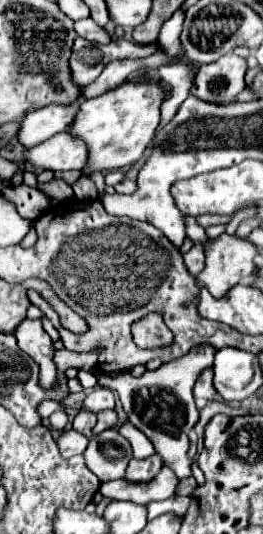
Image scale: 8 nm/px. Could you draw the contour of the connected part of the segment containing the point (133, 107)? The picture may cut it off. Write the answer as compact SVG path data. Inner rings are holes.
M122 84L116 90L88 98L78 104L78 114L68 132L84 140L88 148L88 162L82 168L82 176L92 172L108 172L136 164L144 148L150 144L154 130L160 122L160 104L164 100L162 88L154 84Z

